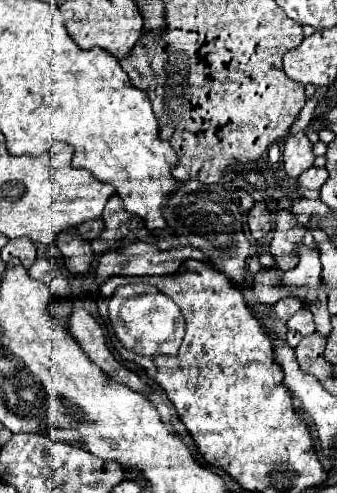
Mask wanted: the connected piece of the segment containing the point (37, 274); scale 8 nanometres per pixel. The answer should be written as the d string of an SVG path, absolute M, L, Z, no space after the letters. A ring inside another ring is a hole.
M38 257L38 259L36 259L36 263L28 269L28 273L30 273L30 277L32 277L32 279L42 281L46 287L50 287L50 285L52 285L52 265L50 265L50 261L48 261L48 259Z

